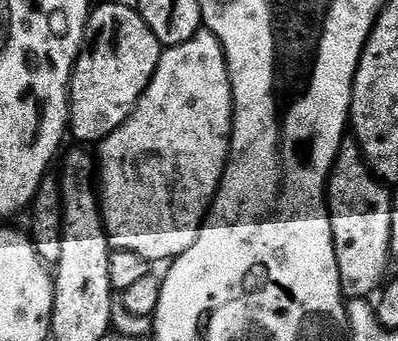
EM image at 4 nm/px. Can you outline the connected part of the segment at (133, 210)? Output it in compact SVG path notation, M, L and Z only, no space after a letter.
M203 27L193 35L193 39L180 45L164 48L161 59L157 63L157 71L153 75L149 87L141 95L137 107L129 115L129 119L125 119L125 123L121 123L121 127L117 127L117 131L113 131L97 145L97 149L99 149L97 165L101 170L99 210L103 212L103 226L112 249L134 251L137 255L141 255L141 259L152 263L158 263L158 261L170 263L185 251L189 251L189 247L193 247L193 243L197 243L197 235L201 231L204 221L207 220L211 204L215 202L215 196L219 193L219 184L223 181L223 173L227 169L227 162L231 156L231 128L234 118L235 104L233 103L233 87L229 79L227 56L217 35L213 35L206 27Z

